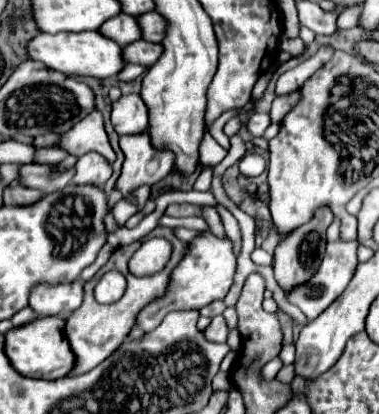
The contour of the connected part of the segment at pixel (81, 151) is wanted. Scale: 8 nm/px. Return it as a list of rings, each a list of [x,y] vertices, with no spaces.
[[[91,111],[85,119],[75,123],[69,131],[65,133],[45,133],[37,135],[33,139],[33,147],[57,147],[67,151],[73,157],[83,157],[85,153],[99,153],[103,159],[109,163],[115,161],[115,151],[109,145],[105,127],[103,127],[103,117],[101,111]]]

